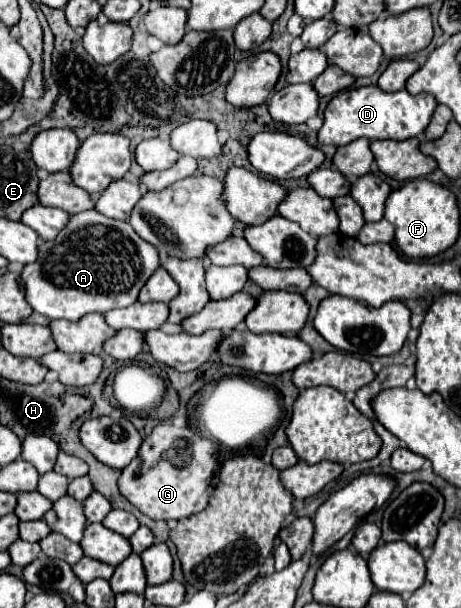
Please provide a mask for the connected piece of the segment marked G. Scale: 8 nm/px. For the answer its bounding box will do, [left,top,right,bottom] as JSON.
[119,424,217,520]

